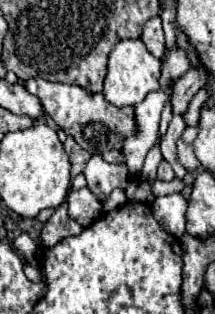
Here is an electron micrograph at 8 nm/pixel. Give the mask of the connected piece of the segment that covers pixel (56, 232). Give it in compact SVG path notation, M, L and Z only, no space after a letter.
M64 201L54 211L54 215L46 221L46 225L42 229L42 235L40 235L42 237L42 247L50 249L52 245L58 245L68 235L78 235L80 231L82 231L82 227L68 217L68 203Z

